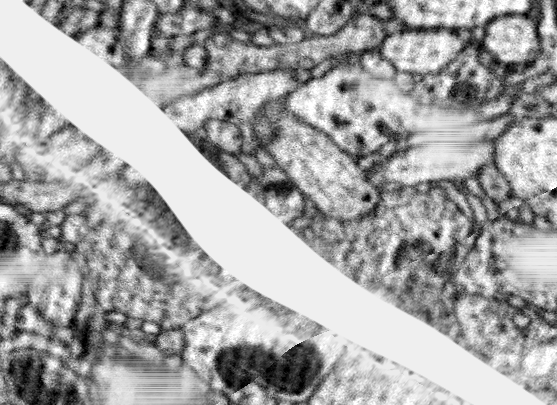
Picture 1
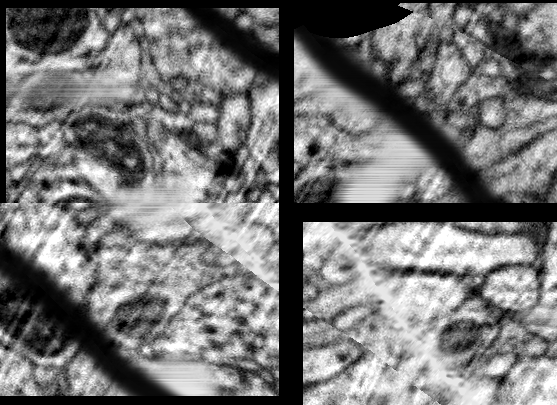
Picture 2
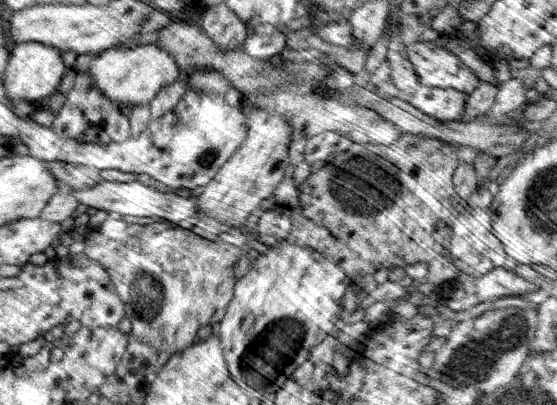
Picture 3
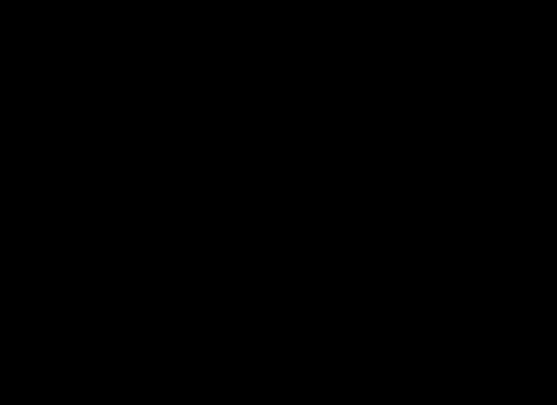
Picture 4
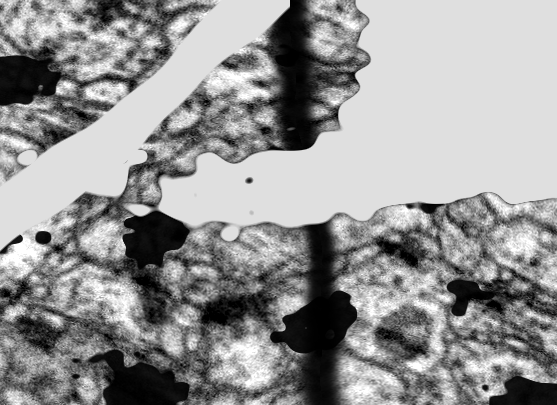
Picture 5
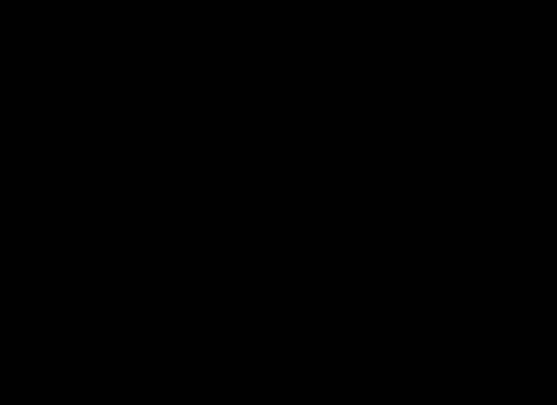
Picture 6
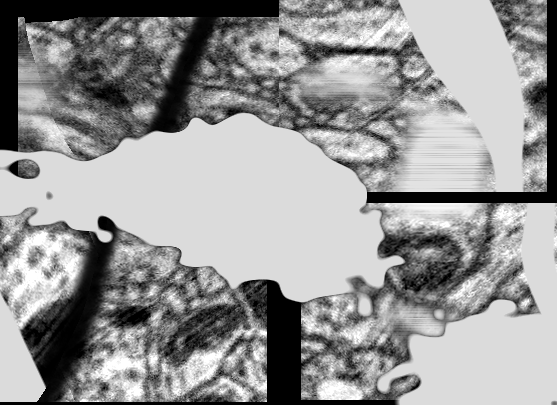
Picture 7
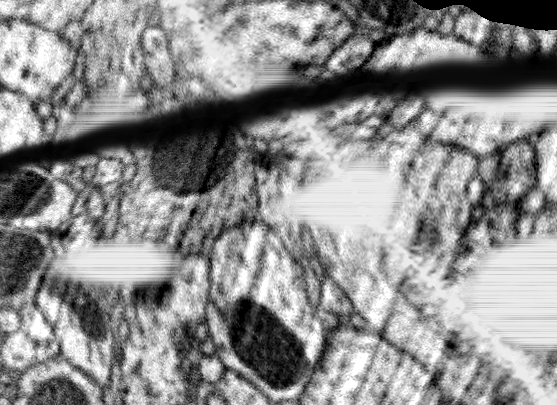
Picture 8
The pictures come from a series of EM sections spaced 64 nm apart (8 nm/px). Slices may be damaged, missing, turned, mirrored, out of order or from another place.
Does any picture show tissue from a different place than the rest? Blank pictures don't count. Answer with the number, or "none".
none

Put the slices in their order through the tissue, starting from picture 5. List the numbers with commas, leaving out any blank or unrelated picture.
5, 3, 1, 2, 7, 8

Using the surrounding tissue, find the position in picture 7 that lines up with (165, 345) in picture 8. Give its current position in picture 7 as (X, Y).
(98, 350)

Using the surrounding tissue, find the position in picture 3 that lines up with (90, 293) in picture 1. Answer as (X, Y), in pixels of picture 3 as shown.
(442, 250)

